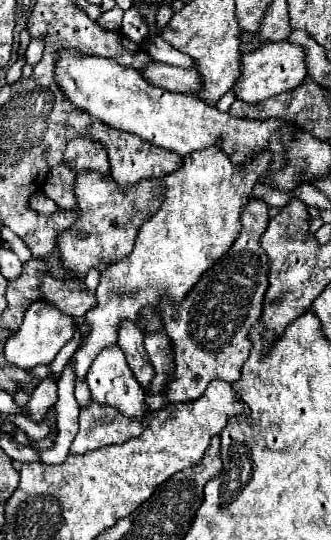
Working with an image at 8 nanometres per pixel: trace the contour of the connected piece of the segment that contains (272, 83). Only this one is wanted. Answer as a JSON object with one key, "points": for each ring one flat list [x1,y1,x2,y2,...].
{"points":[[267,42,261,44,259,48,245,52,241,56,241,78,235,84,235,98,247,102,247,104,257,104,263,102,271,96,277,96,285,90,293,90,301,84,305,78,307,68,305,68,305,52,301,46,295,46,291,42]]}

